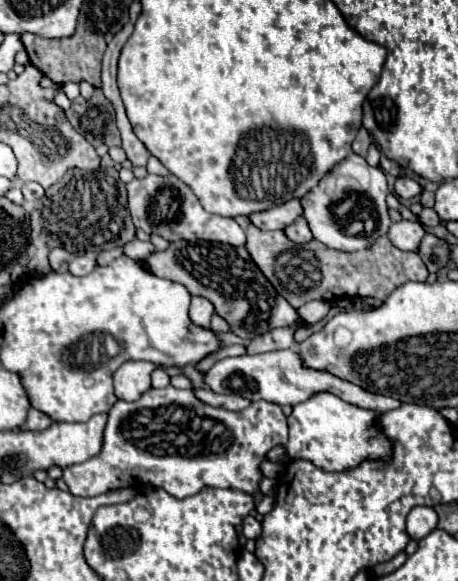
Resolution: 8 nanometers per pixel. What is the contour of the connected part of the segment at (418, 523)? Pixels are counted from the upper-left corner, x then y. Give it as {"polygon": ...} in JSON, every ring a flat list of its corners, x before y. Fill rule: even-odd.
{"polygon":[[414,506,406,518,406,530,412,540,420,540,428,536,438,524,438,514,428,506]]}

